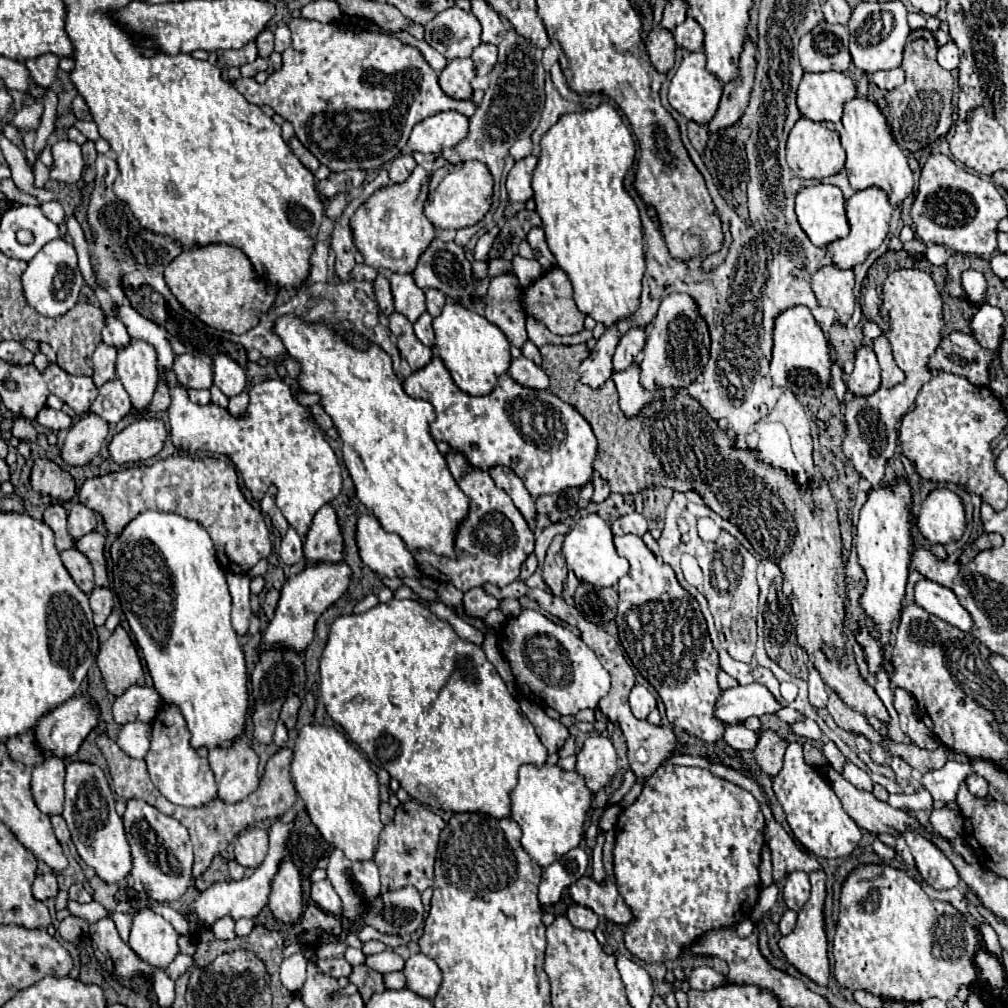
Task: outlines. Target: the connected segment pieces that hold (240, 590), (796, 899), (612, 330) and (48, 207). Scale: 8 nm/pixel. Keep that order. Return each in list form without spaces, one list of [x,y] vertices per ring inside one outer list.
[[[228,574],[228,586],[232,594],[232,626],[238,636],[248,632],[250,620],[250,578],[246,574]]]
[[[792,872],[784,880],[784,900],[788,908],[800,912],[810,898],[810,880],[806,872]]]
[[[616,326],[606,328],[604,336],[596,342],[590,356],[580,364],[580,382],[590,388],[602,388],[602,384],[612,376],[612,356],[618,344],[618,330]]]
[[[58,200],[50,202],[50,204],[42,204],[40,208],[42,208],[44,216],[50,218],[54,224],[62,224],[64,222],[64,208],[62,208],[62,204]]]

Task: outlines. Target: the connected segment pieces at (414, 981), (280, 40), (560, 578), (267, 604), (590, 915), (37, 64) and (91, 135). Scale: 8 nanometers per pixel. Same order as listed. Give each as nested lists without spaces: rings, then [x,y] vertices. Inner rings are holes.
[[[412,954],[404,964],[404,976],[406,976],[406,988],[414,994],[432,1000],[442,984],[442,972],[438,964],[424,956],[424,954]]]
[[[280,24],[274,32],[276,36],[276,44],[274,44],[274,50],[276,52],[284,52],[288,46],[290,46],[290,28],[286,24]]]
[[[558,534],[552,540],[552,544],[550,544],[548,552],[546,552],[544,568],[542,568],[544,570],[542,578],[544,578],[544,582],[548,584],[548,588],[552,590],[554,596],[560,596],[560,592],[564,588],[564,582],[566,582],[566,560],[564,560],[564,556],[560,552],[562,540],[564,540],[562,534]]]
[[[270,588],[270,590],[268,590],[268,594],[266,594],[266,598],[264,598],[264,604],[262,604],[262,610],[266,612],[266,616],[268,616],[268,618],[272,618],[272,616],[274,616],[274,610],[276,610],[278,598],[280,598],[280,592],[278,592],[278,590],[274,590],[274,588]]]
[[[580,904],[568,906],[566,916],[576,928],[582,928],[582,930],[596,930],[596,926],[598,926],[598,916],[590,908],[580,906]]]
[[[44,54],[44,56],[38,56],[38,58],[26,60],[26,68],[30,72],[30,78],[36,82],[36,86],[48,88],[54,82],[54,78],[56,78],[58,56]]]
[[[78,120],[76,122],[76,128],[88,138],[88,140],[98,140],[100,138],[100,134],[98,134],[98,126],[94,124],[94,122],[86,122],[86,120]]]

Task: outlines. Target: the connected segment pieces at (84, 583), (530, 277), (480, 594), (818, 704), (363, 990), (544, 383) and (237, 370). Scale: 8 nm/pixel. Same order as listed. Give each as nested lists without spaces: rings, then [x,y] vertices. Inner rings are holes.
[[[76,548],[64,550],[64,552],[60,552],[60,556],[62,556],[66,570],[74,578],[74,582],[80,586],[80,590],[84,594],[90,594],[94,590],[94,574],[92,574],[90,560],[82,552],[78,552]]]
[[[514,256],[512,266],[514,266],[514,274],[518,276],[518,280],[520,280],[520,284],[522,284],[524,288],[528,288],[536,278],[540,278],[540,276],[544,274],[544,268],[542,268],[542,266],[538,264],[538,260],[534,260],[534,258],[526,260],[526,258],[522,258],[522,256]]]
[[[472,588],[464,594],[464,612],[468,616],[486,618],[486,614],[498,606],[500,602],[494,596],[488,596],[482,588]]]
[[[810,668],[810,676],[808,676],[808,694],[810,694],[810,704],[814,708],[824,708],[828,702],[828,688],[824,684],[824,680],[820,678],[816,668]]]
[[[366,964],[354,966],[352,974],[348,976],[348,980],[358,986],[358,994],[362,996],[364,1002],[368,1002],[374,992],[384,992],[386,990],[386,986],[382,982],[382,974],[372,970],[372,968],[368,968]]]
[[[524,356],[512,360],[508,374],[512,380],[516,380],[518,384],[522,384],[526,388],[532,388],[532,390],[546,390],[548,388],[548,376],[544,374],[544,370]]]
[[[220,354],[214,358],[214,384],[232,398],[244,390],[246,374],[232,358]]]

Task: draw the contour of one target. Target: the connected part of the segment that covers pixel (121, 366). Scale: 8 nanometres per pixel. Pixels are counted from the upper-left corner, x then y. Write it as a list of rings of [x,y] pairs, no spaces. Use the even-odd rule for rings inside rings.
[[[132,340],[130,346],[118,352],[116,376],[130,394],[132,408],[146,410],[160,380],[156,350],[144,340]]]

